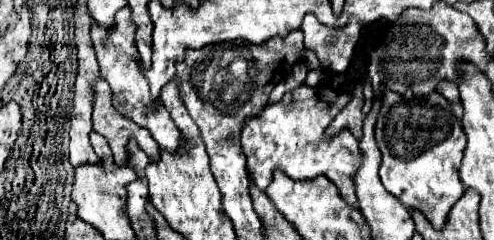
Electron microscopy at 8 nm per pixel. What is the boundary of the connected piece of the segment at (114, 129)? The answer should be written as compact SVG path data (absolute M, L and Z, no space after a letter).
M105 79L95 83L95 109L93 109L93 129L109 141L113 151L113 159L117 165L129 165L129 151L127 145L131 139L139 143L151 161L159 161L159 145L151 137L145 127L139 127L131 119L125 119L113 105L111 105L111 87Z

